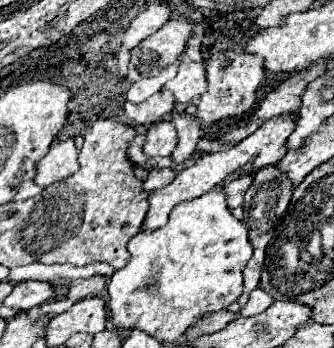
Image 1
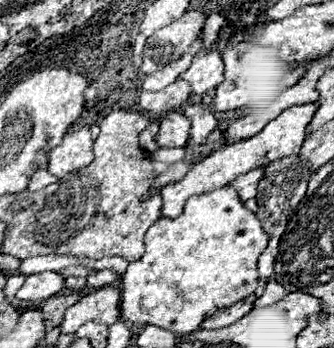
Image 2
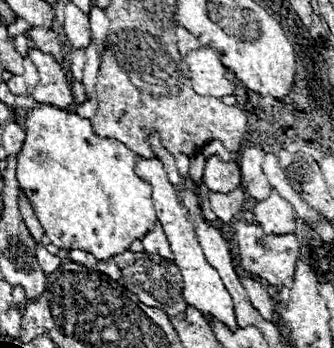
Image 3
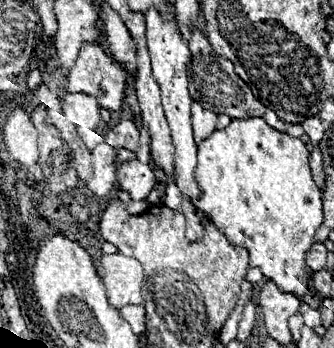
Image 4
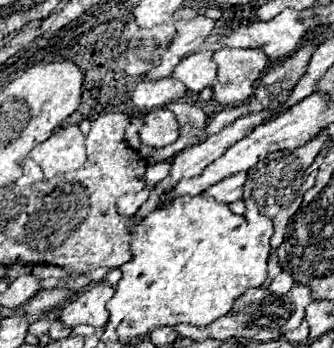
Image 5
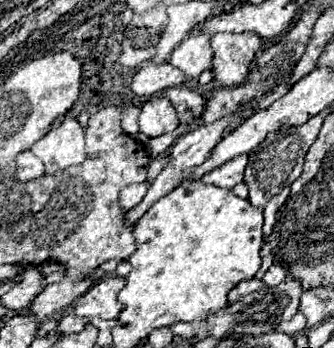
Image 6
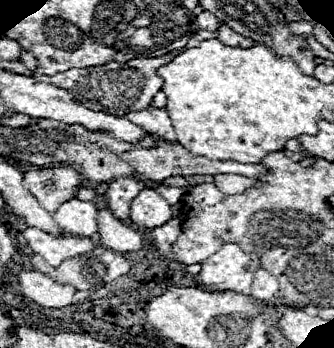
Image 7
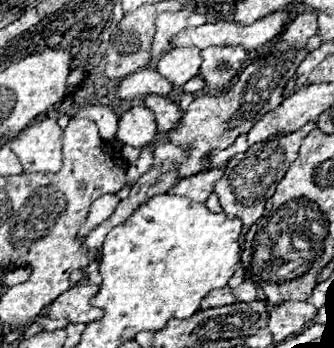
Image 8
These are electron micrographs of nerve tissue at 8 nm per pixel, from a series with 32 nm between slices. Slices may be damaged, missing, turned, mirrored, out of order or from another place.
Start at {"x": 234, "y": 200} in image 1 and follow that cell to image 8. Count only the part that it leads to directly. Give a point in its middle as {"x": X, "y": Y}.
{"x": 198, "y": 188}

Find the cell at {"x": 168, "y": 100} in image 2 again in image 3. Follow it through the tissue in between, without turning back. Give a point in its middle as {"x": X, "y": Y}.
{"x": 252, "y": 178}

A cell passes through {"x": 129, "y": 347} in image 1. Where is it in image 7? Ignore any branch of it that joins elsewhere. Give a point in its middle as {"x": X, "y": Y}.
{"x": 327, "y": 74}

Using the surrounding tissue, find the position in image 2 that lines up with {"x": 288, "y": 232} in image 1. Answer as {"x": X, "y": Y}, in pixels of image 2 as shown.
{"x": 302, "y": 224}

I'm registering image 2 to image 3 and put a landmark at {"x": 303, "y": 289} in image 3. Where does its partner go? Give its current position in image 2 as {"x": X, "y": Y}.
{"x": 276, "y": 36}

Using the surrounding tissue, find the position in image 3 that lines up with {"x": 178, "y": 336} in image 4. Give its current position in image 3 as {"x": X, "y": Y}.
{"x": 140, "y": 32}

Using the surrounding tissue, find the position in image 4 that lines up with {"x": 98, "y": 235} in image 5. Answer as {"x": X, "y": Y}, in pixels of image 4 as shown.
{"x": 213, "y": 274}

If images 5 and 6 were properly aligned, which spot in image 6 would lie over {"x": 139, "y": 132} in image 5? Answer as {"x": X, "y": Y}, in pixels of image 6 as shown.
{"x": 139, "y": 121}

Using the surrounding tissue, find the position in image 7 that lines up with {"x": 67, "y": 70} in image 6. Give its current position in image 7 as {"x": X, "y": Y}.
{"x": 165, "y": 309}

